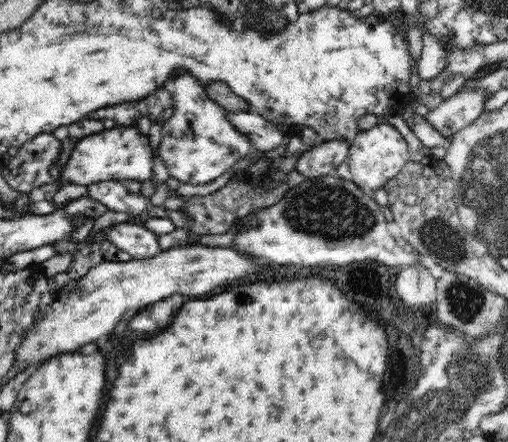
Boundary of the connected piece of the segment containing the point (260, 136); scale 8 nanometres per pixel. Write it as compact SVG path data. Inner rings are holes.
M254 110L248 112L227 113L228 121L236 127L236 130L246 134L255 150L260 152L272 151L284 147L288 140L286 132L280 127L268 121Z

